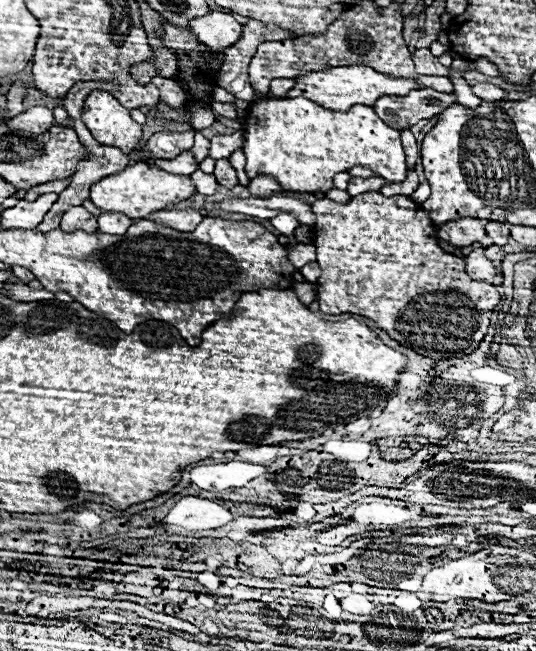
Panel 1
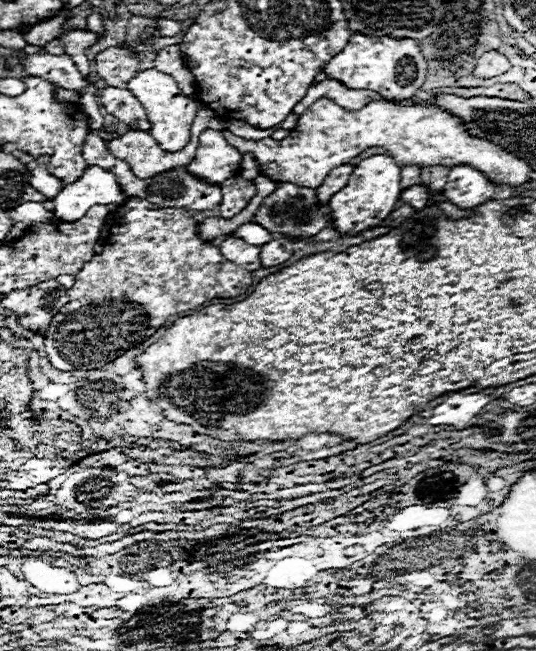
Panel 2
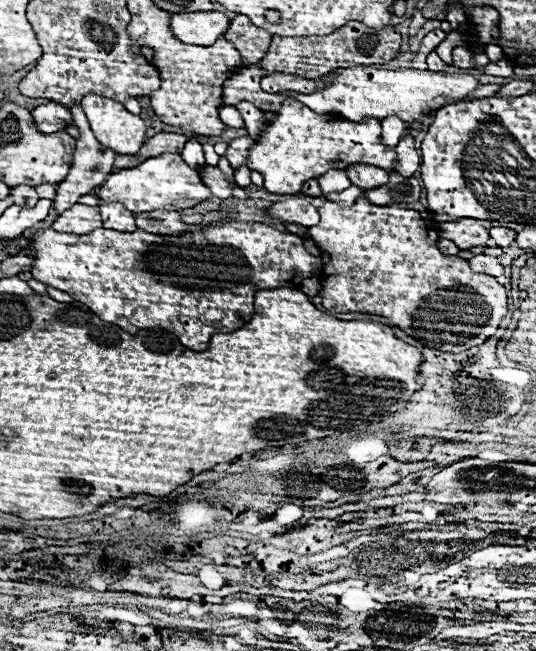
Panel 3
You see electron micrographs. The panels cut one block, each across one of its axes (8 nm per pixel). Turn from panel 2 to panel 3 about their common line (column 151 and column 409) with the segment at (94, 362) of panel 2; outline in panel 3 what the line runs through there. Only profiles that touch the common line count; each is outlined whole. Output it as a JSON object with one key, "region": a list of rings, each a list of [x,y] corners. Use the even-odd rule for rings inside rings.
{"region":[[[360,196],[354,206],[338,206],[326,200],[320,212],[320,224],[308,230],[322,258],[322,306],[330,312],[362,312],[390,318],[394,326],[408,336],[424,342],[446,346],[448,352],[460,354],[490,338],[506,314],[506,290],[494,276],[472,272],[468,262],[458,256],[444,256],[436,242],[428,235],[424,224],[424,208],[414,210],[416,204],[388,204],[376,206]]]}

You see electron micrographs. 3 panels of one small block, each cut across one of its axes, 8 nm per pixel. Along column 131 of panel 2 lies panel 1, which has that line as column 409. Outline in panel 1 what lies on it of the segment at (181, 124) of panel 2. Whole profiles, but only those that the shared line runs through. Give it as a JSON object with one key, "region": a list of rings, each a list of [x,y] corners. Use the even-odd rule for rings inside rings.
{"region":[[[336,66],[336,68],[328,68],[328,70],[318,70],[312,74],[304,74],[304,76],[296,76],[294,78],[296,86],[287,94],[286,98],[295,98],[302,96],[328,108],[328,110],[348,110],[354,104],[366,104],[372,106],[380,96],[384,94],[392,94],[392,96],[404,96],[410,90],[420,88],[420,84],[416,84],[414,80],[404,80],[404,78],[390,78],[386,74],[376,72],[370,66]]]}

